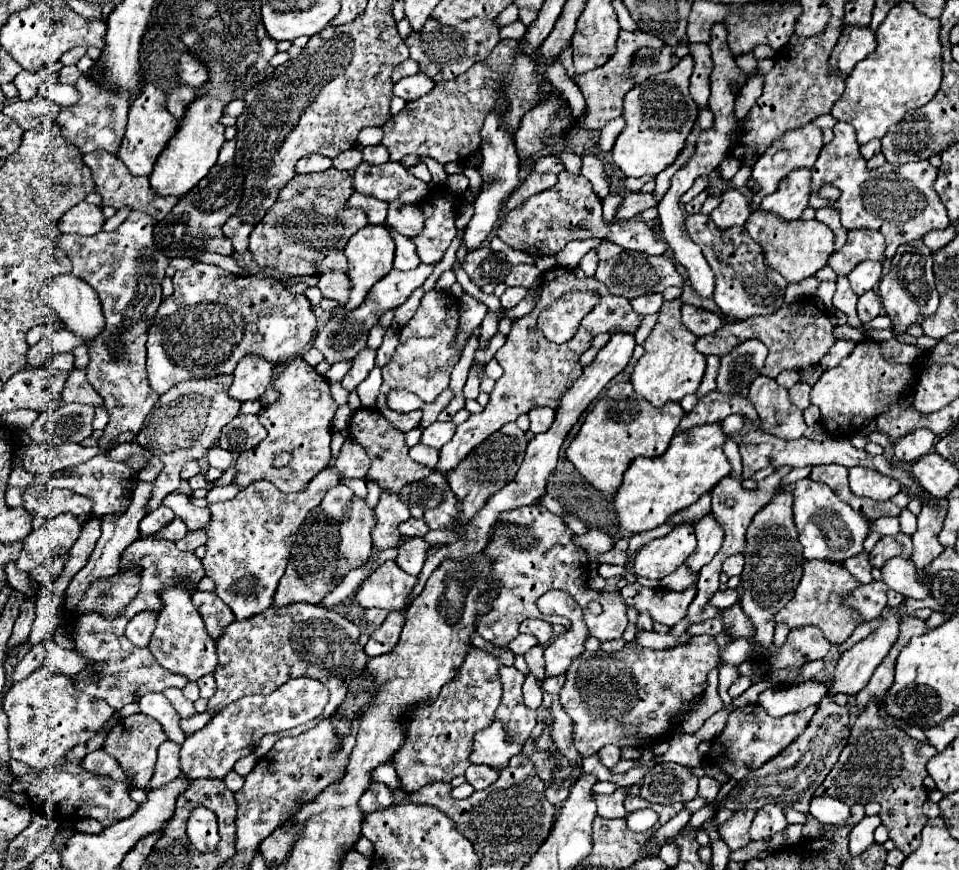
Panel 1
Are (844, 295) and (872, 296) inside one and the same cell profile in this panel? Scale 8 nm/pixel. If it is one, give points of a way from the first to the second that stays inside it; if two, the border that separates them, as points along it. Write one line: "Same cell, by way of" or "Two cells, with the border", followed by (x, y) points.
Two cells, with the border (859, 297), (857, 303), (857, 315), (863, 323)

